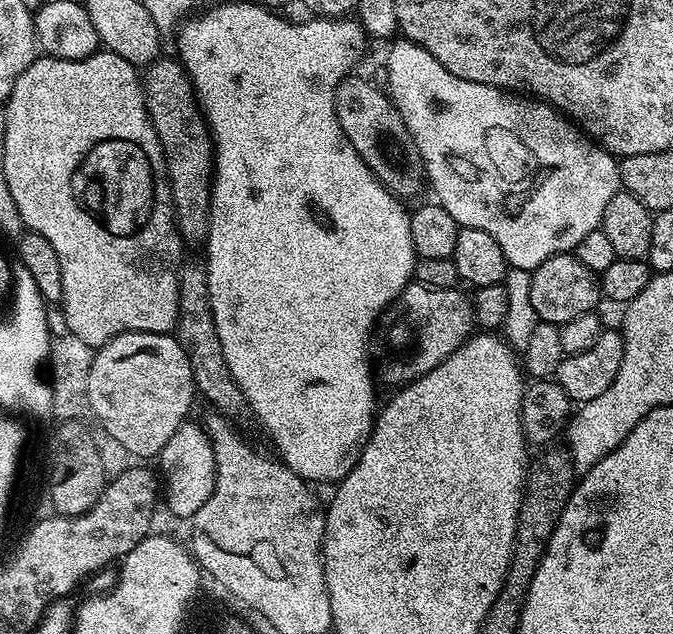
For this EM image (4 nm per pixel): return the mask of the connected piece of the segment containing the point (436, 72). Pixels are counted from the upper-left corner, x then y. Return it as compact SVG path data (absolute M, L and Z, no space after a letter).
M400 38L392 46L393 48L388 52L386 91L391 96L393 104L396 105L402 122L406 122L406 130L410 130L410 134L414 138L414 146L418 146L418 154L424 163L424 175L430 188L432 184L432 192L436 195L433 196L435 203L440 204L446 210L446 214L450 214L450 218L454 218L456 224L459 224L461 228L486 230L486 234L490 234L490 238L494 238L494 242L498 242L498 246L502 246L502 254L508 260L509 265L527 272L542 266L542 262L546 262L546 258L571 253L582 242L582 238L586 237L586 234L600 228L602 218L606 214L606 205L610 203L610 198L614 198L614 194L621 191L622 188L617 157L585 135L567 116L539 98L513 94L503 88L486 86L482 82L466 82L462 78L450 74L450 70L446 70L446 66L442 66L442 62L438 62L438 58L434 58L434 54L430 54L422 46L415 44L413 40Z

